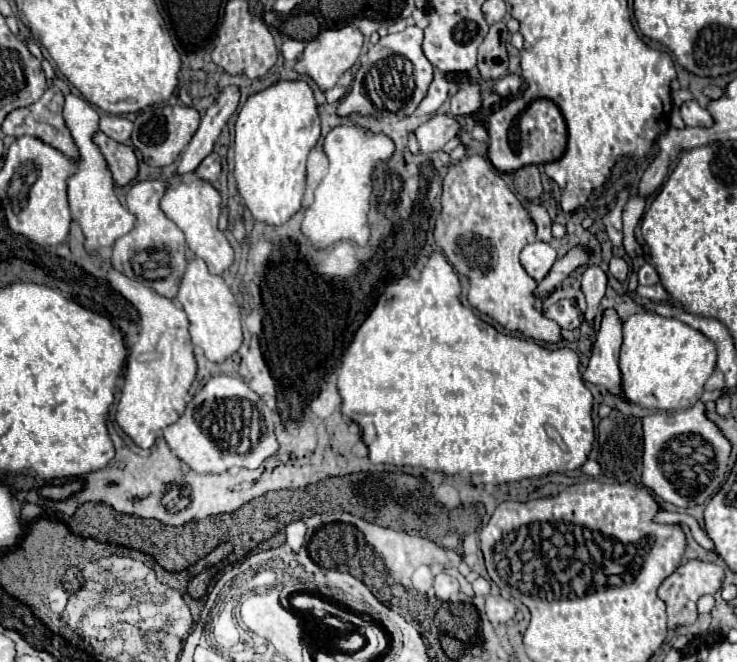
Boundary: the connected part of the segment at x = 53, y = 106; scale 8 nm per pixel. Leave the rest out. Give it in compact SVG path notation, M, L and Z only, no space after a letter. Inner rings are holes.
M52 85L42 97L40 101L28 105L28 107L20 107L20 109L14 109L2 123L2 133L4 135L12 135L12 137L24 137L24 135L32 135L40 141L44 141L46 145L58 149L60 153L64 153L66 157L70 157L72 161L78 161L80 159L80 153L78 153L78 147L70 135L70 129L66 127L64 123L64 117L62 117L62 109L64 109L64 93Z

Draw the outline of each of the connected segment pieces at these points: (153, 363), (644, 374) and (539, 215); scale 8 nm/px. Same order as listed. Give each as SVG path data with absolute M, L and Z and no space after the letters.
M110 265L102 267L108 269L112 289L116 289L138 309L142 323L140 339L128 353L122 397L116 407L116 423L138 447L150 449L162 429L180 419L180 413L184 413L184 407L190 401L188 389L196 377L196 361L188 333L188 317L172 299L160 297L156 291L124 277Z
M652 311L630 315L624 321L622 333L620 371L624 395L630 403L646 409L670 411L688 409L702 397L704 383L716 367L716 347L706 335L674 317L660 317Z
M522 201L522 205L526 211L532 211L532 221L536 225L536 239L538 241L550 241L552 239L552 233L550 233L552 221L548 217L548 211L542 205L536 205L530 201Z

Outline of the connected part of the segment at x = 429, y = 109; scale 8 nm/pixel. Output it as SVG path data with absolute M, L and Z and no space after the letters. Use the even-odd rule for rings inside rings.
M436 71L434 75L434 81L428 89L428 95L424 97L424 101L420 103L420 109L426 113L426 115L432 115L436 113L436 109L446 101L448 97L448 81L444 79L444 75L440 71Z

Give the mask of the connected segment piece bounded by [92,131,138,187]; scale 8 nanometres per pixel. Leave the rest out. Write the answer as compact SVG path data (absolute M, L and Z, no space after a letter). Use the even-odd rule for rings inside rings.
M96 131L92 141L100 147L104 159L106 159L108 171L112 173L114 185L124 187L132 179L136 179L136 175L138 175L138 159L136 159L136 153L134 153L134 149L130 145L118 143L118 141L110 139L102 131Z

